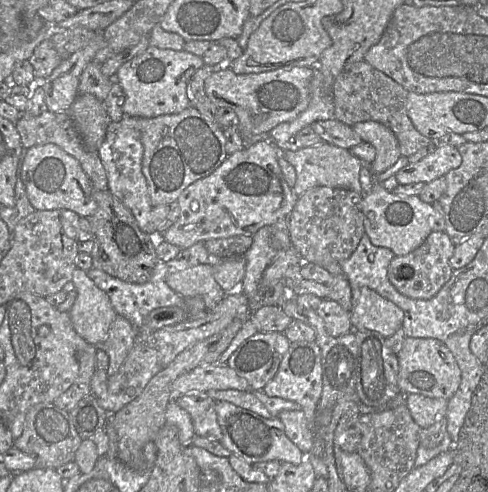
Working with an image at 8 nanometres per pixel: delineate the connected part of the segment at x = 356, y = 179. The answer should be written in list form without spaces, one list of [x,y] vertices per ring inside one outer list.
[[[321,143],[295,151],[283,151],[281,155],[296,170],[296,183],[292,188],[298,196],[316,186],[348,189],[365,195],[360,184],[360,171],[363,162],[353,155],[350,150],[328,143]]]

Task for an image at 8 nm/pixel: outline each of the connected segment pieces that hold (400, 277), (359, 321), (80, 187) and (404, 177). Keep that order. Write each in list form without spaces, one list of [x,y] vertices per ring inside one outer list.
[[[432,231],[424,243],[405,256],[395,256],[388,266],[387,276],[391,284],[402,295],[412,299],[430,299],[434,297],[451,278],[453,269],[450,258],[455,244],[443,232]]]
[[[362,287],[352,290],[350,318],[352,329],[375,331],[387,338],[402,327],[404,313],[392,301]]]
[[[55,144],[27,149],[21,164],[21,178],[35,210],[71,210],[80,217],[91,218],[98,208],[93,199],[94,187],[78,160]]]
[[[438,145],[434,152],[420,161],[409,163],[400,169],[395,177],[400,185],[428,184],[439,177],[445,177],[449,171],[458,168],[461,163],[462,157],[456,147]]]

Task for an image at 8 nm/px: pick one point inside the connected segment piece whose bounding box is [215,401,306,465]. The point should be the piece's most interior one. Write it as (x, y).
(251, 437)

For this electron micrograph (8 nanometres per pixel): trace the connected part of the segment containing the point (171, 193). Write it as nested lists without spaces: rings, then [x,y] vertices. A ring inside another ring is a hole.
[[[189,106],[177,114],[135,118],[144,148],[142,172],[152,207],[177,202],[184,189],[210,175],[228,157],[223,128],[203,117],[196,107]]]

